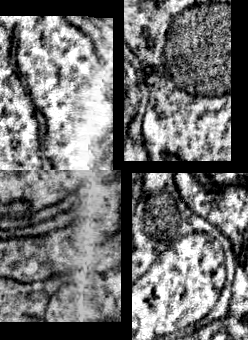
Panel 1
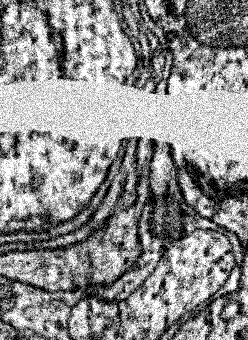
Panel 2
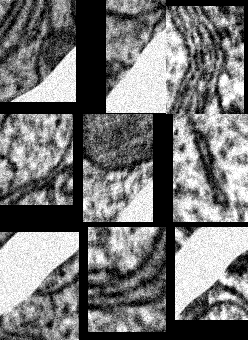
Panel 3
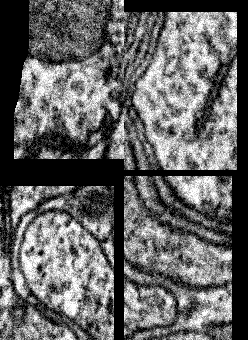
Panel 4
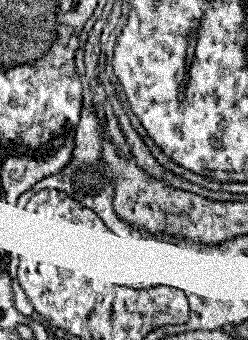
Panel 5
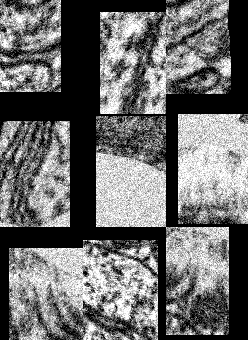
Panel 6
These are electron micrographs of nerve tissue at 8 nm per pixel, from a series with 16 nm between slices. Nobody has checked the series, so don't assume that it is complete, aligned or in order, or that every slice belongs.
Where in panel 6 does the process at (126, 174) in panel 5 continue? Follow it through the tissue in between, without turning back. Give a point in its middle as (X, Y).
(13, 32)

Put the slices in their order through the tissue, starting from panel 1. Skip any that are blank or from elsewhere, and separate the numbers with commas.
1, 2, 3, 5, 6, 4

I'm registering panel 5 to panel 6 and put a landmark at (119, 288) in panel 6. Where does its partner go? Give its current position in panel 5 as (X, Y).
(69, 294)

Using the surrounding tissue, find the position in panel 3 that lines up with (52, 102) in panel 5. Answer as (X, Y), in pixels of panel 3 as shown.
(87, 204)

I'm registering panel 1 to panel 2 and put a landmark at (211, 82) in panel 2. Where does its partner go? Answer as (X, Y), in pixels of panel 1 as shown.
(187, 130)

